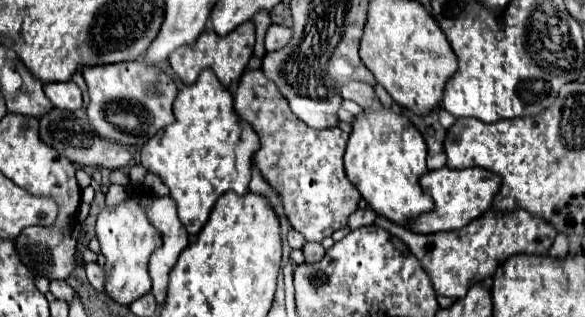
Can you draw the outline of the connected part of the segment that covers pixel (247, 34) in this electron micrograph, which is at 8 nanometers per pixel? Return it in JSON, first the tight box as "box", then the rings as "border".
{"box":[169,22,255,90],"border":[[[253,22],[241,24],[241,28],[235,28],[233,34],[223,36],[223,38],[217,36],[215,32],[209,32],[209,34],[203,32],[195,44],[177,48],[177,50],[169,56],[169,64],[171,64],[173,72],[175,72],[175,74],[183,80],[183,84],[187,84],[187,86],[191,86],[191,84],[197,80],[197,76],[199,76],[205,68],[211,68],[211,70],[215,70],[219,82],[221,82],[227,90],[233,90],[233,88],[239,84],[239,80],[241,80],[241,76],[243,76],[243,72],[245,72],[245,68],[247,68],[249,58],[253,56],[253,44],[255,44],[255,26],[253,26]]]}

